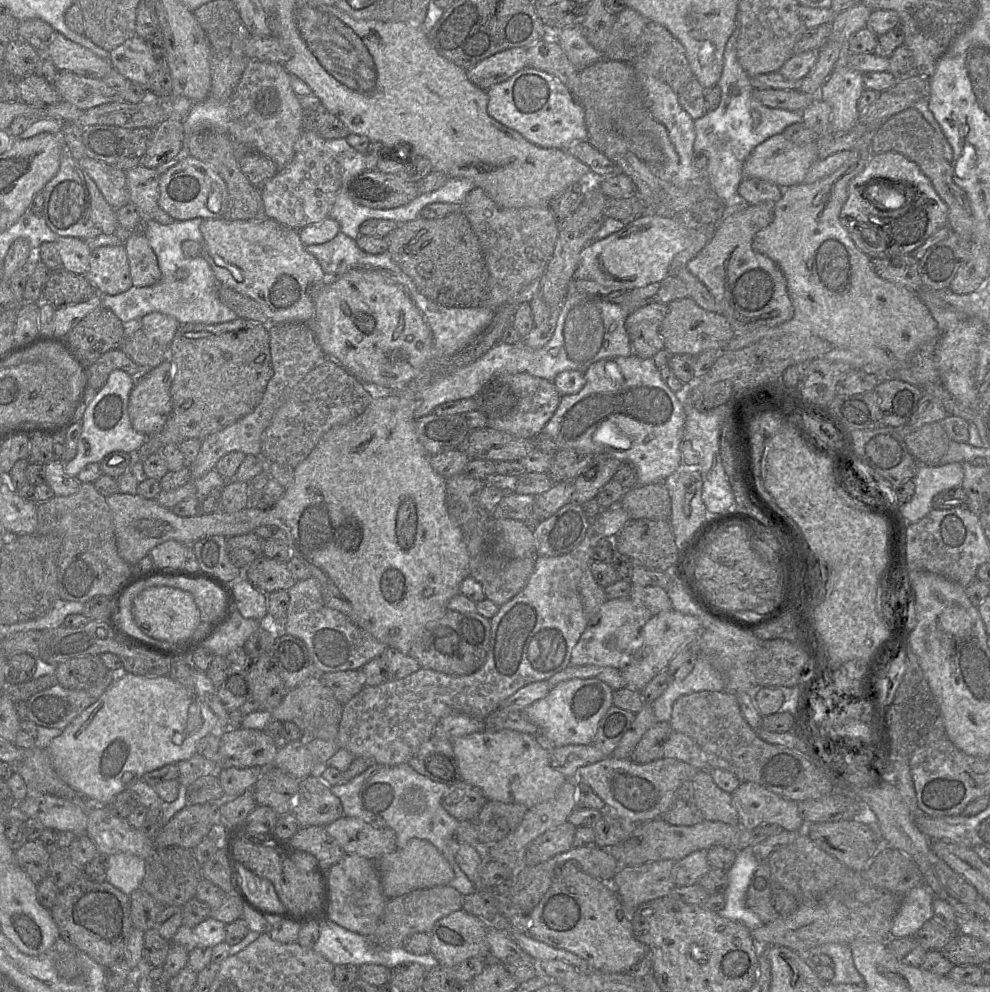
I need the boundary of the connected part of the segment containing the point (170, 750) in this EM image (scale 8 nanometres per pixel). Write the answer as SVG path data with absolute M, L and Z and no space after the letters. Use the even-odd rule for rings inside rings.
M122 671L103 694L84 709L47 747L57 775L71 788L99 805L106 805L131 783L167 764L186 761L198 753L198 744L206 735L219 731L219 718L196 694L170 676L144 676Z

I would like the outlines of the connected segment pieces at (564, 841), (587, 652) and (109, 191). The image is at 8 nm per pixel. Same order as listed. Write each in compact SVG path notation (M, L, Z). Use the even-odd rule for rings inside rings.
M565 822L538 836L527 847L523 859L524 866L536 866L546 860L567 852L573 847L576 826Z
M632 597L607 599L598 613L589 620L573 648L570 665L609 666L621 670L636 650L641 631L651 617L651 611Z
M85 155L80 163L110 206L117 209L129 202L126 173L123 170Z

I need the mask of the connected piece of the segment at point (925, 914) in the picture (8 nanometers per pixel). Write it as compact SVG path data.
M921 883L902 896L900 908L894 918L890 937L913 936L922 925L933 918L934 893Z

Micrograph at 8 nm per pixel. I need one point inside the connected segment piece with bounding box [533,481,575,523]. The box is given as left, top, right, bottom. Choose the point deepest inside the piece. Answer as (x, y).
(547, 503)

